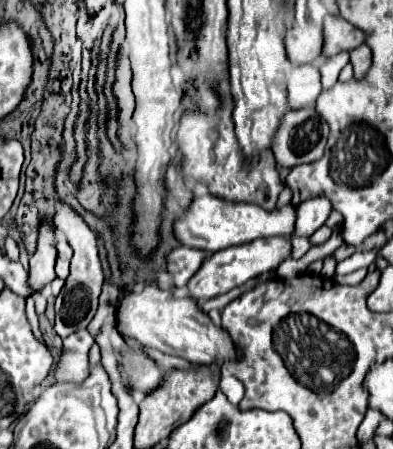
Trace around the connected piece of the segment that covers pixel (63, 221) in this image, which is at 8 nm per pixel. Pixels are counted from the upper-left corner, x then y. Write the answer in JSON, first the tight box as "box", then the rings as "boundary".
{"box":[55,201,103,337],"boundary":[[[59,201],[57,205],[57,215],[55,215],[55,227],[63,229],[69,237],[69,245],[73,249],[73,259],[71,259],[71,269],[69,277],[61,289],[61,293],[55,299],[55,331],[61,337],[67,337],[79,329],[85,329],[99,305],[99,295],[103,287],[103,269],[101,269],[101,259],[97,251],[97,237],[95,233],[87,227],[87,223],[65,203]]]}

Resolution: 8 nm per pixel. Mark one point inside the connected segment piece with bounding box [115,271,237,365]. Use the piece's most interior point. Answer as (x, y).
(161, 316)

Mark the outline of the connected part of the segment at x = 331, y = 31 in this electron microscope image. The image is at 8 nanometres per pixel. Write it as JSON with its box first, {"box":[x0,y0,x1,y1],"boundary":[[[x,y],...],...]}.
{"box":[323,15,367,59],"boundary":[[[325,15],[323,29],[325,29],[325,49],[323,49],[325,59],[341,51],[353,51],[367,39],[365,31],[359,31],[357,27],[349,25],[345,19],[333,15]]]}

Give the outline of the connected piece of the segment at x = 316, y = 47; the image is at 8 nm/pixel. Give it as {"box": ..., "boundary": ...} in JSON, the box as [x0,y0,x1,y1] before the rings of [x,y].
{"box":[287,23,323,63],"boundary":[[[307,23],[299,31],[287,33],[287,53],[297,63],[311,63],[321,57],[323,49],[323,29],[321,23]]]}

